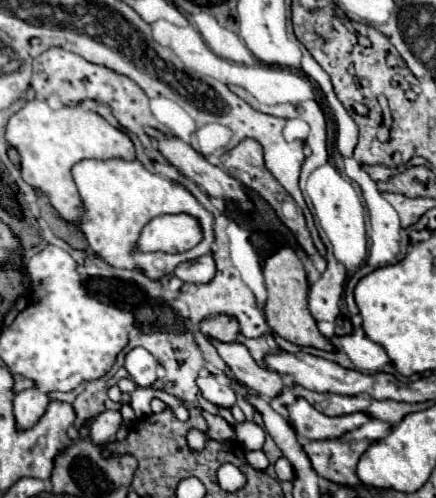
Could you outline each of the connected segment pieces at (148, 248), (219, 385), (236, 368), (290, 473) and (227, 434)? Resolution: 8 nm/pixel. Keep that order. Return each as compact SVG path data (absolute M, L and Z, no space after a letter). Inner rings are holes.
M158 216L138 238L140 252L186 252L202 240L202 230L192 216Z
M200 376L198 388L206 400L210 400L216 406L232 408L236 404L236 392L228 378L216 378L216 376Z
M212 340L214 348L218 350L220 358L230 366L230 370L234 372L236 380L240 384L244 384L246 388L250 388L252 392L256 392L258 396L266 396L266 398L276 398L282 390L284 390L284 380L280 374L268 370L268 368L260 368L246 346L238 344L238 342L230 342L230 344L222 344L218 340Z
M280 458L280 460L274 464L274 470L276 470L276 476L278 476L280 480L288 480L288 482L294 480L294 468L292 468L292 464L290 464L286 458Z
M203 410L202 416L206 422L208 422L208 436L210 436L210 438L220 440L220 442L236 440L235 429L232 428L232 426L228 426L228 423L220 415L213 415Z

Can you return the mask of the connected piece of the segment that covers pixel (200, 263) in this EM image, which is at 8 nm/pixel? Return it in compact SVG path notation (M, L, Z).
M210 254L190 260L190 262L182 262L174 270L176 278L180 278L182 282L190 282L190 284L206 284L212 280L214 274L216 274L216 264Z

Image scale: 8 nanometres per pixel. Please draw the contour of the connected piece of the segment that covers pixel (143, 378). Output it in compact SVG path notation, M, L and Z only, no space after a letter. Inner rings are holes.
M134 348L126 354L126 364L124 368L128 370L132 382L140 388L152 388L156 382L156 368L158 362L156 358L146 350L146 348Z

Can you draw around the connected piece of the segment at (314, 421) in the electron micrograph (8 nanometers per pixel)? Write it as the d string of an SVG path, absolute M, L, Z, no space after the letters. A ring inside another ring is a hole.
M296 398L294 404L286 406L290 414L290 424L294 432L300 438L306 440L326 440L326 438L338 438L348 430L360 428L364 422L368 422L366 414L346 414L346 416L324 416L314 406L310 406L304 398Z

